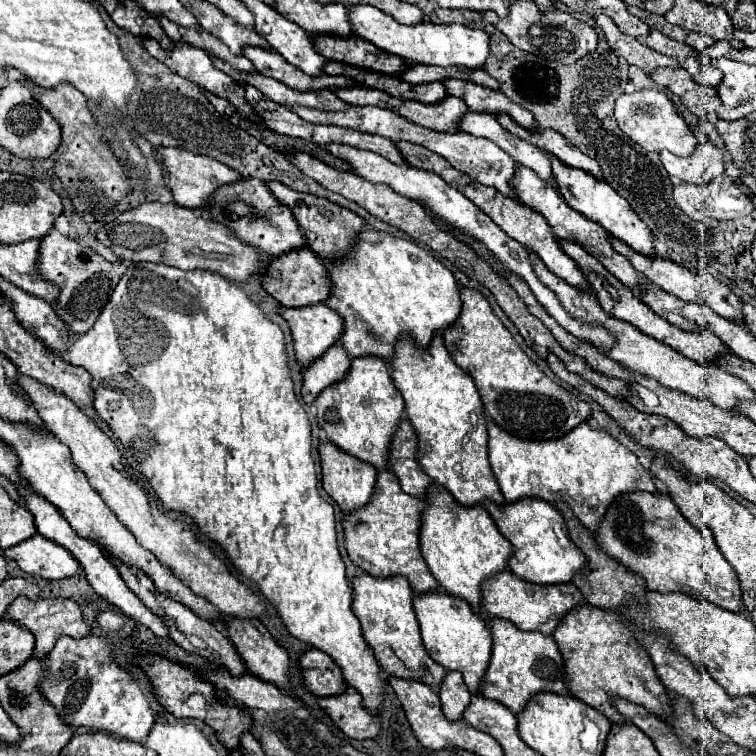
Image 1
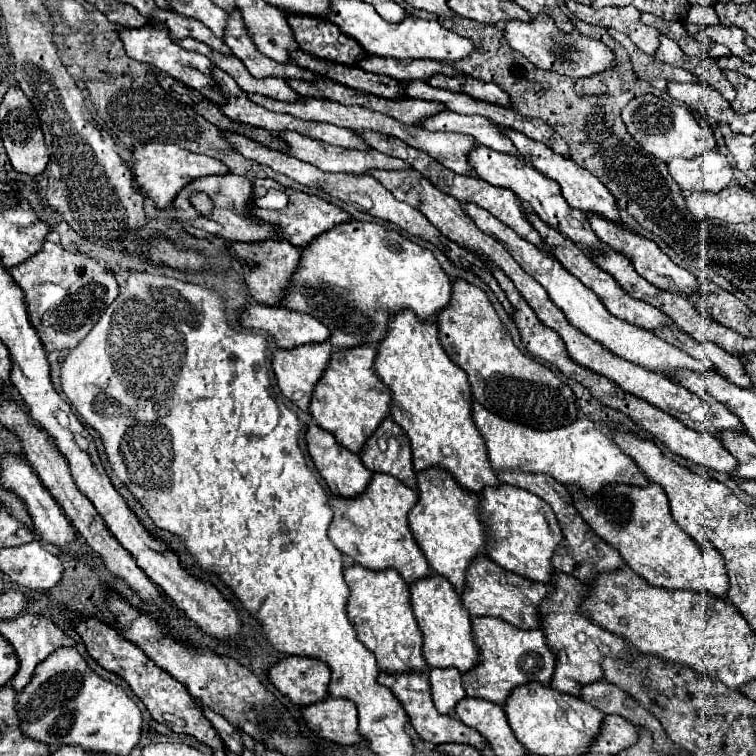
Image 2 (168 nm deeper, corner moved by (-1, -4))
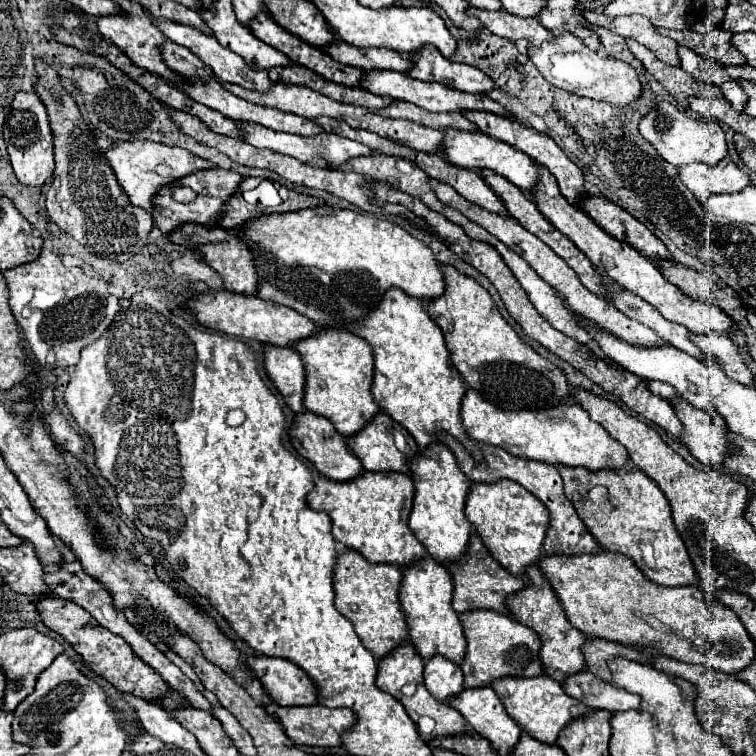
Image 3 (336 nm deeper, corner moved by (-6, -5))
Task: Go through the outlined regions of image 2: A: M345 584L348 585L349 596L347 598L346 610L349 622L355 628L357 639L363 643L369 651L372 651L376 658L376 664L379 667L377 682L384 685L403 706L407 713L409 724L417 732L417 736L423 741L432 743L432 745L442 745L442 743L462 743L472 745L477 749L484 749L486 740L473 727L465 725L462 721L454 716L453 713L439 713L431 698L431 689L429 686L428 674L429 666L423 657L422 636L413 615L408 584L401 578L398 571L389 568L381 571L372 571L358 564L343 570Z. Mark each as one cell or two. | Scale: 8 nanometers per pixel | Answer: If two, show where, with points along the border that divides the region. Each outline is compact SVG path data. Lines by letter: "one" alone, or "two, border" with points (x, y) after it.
A: two, border (380, 671), (404, 672), (416, 670), (426, 673)

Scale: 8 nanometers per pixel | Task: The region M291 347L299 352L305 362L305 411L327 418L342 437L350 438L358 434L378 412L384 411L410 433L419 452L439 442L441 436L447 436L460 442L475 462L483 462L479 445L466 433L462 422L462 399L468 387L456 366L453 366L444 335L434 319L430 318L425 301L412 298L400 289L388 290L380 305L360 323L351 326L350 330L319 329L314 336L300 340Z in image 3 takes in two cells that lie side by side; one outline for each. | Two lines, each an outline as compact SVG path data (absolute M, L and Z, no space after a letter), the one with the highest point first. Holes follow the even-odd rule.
M400 289L388 290L382 297L380 305L360 323L351 326L350 330L353 334L367 340L372 346L375 362L372 397L381 411L389 414L400 427L410 433L418 445L419 452L424 451L430 444L439 442L441 436L447 436L460 442L460 445L464 446L475 462L483 462L479 445L466 433L462 422L462 399L466 396L468 387L463 382L461 374L456 370L456 366L453 366L444 335L434 319L430 318L425 301L412 298Z
M319 329L319 332L291 346L305 362L305 411L327 418L342 437L350 438L381 411L372 397L375 362L372 346L349 329Z

